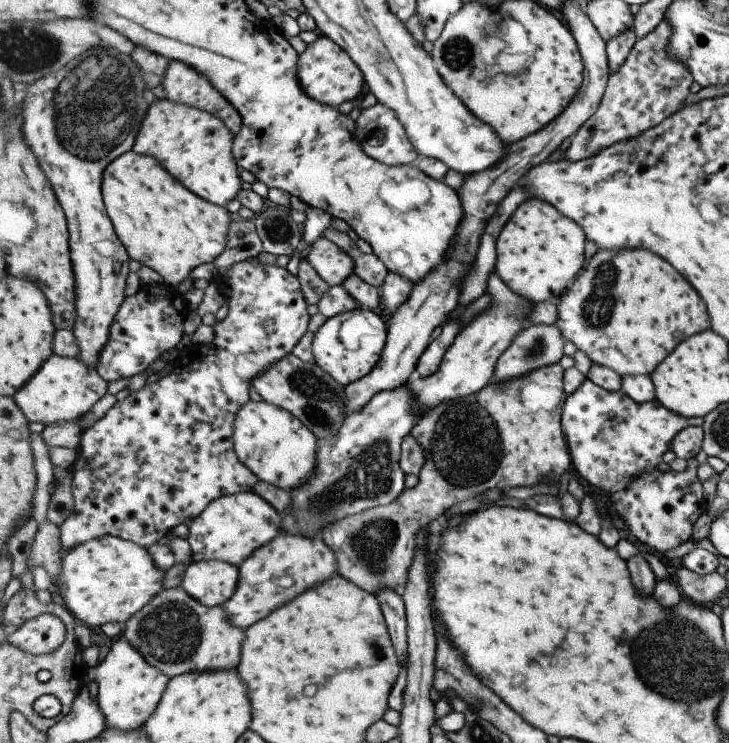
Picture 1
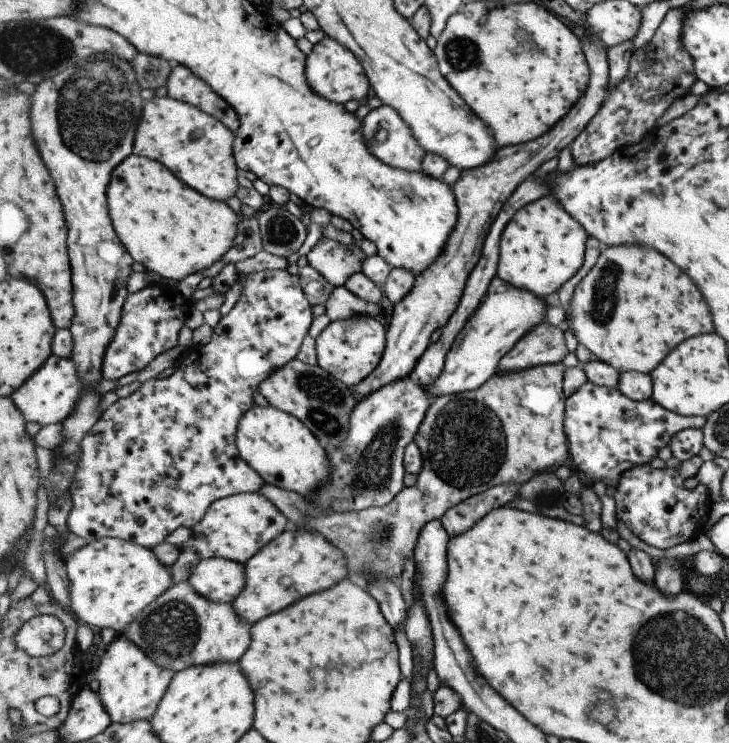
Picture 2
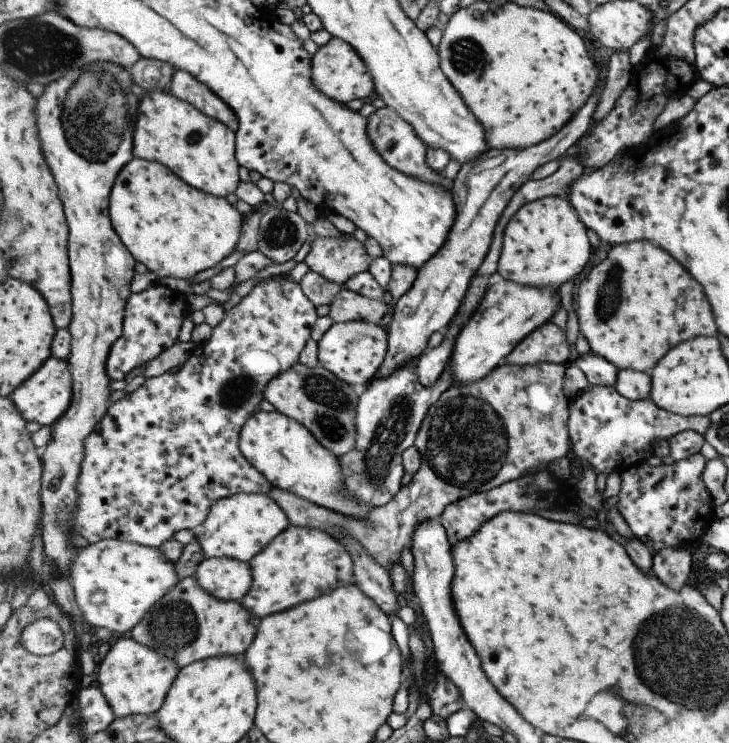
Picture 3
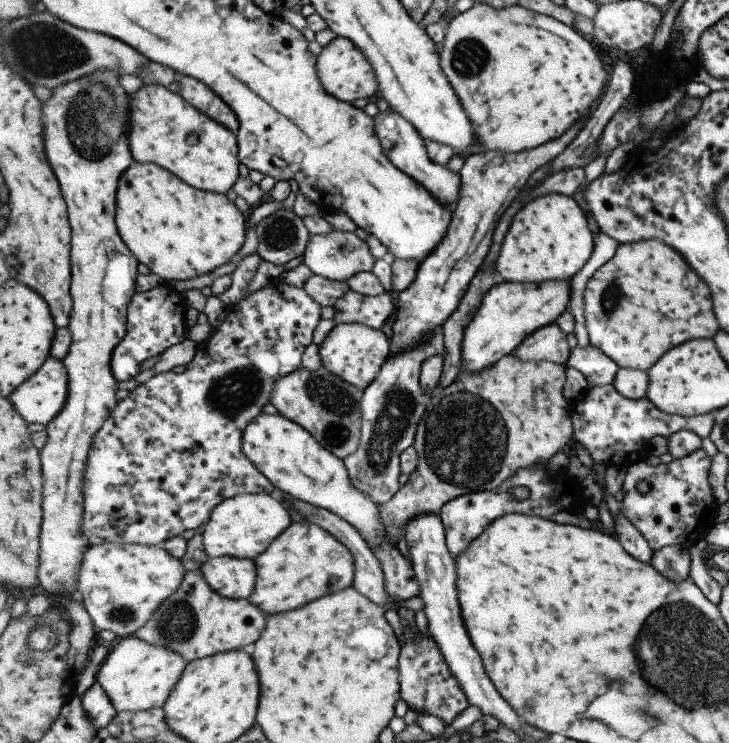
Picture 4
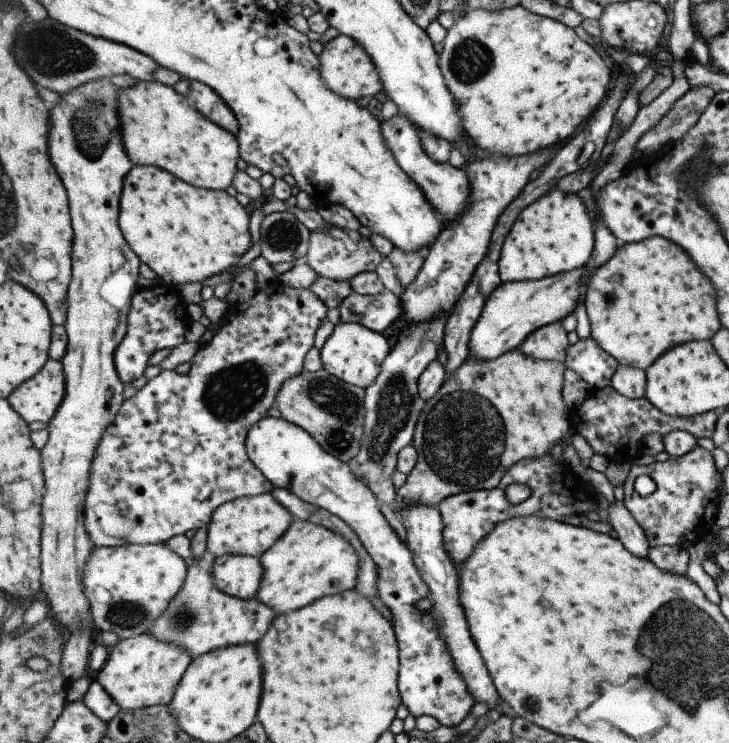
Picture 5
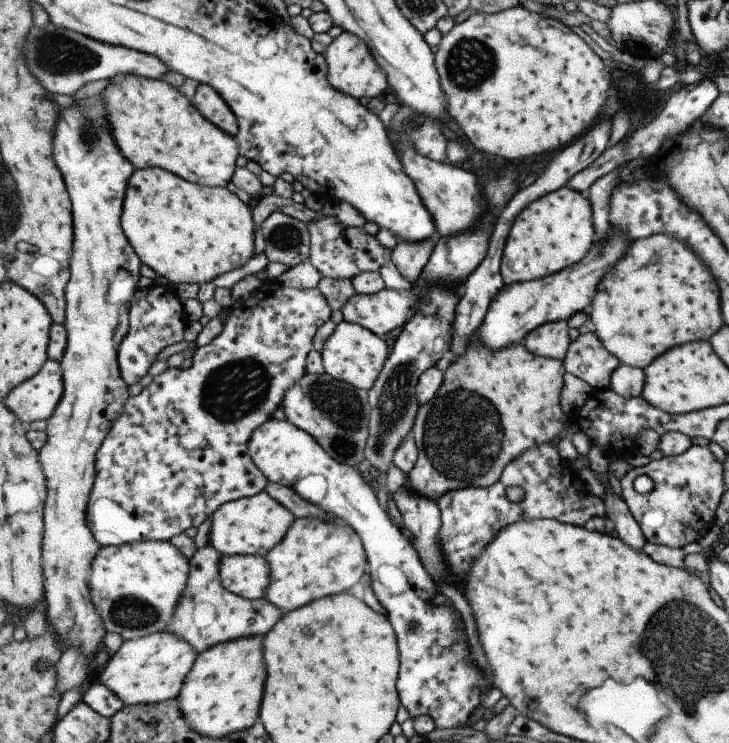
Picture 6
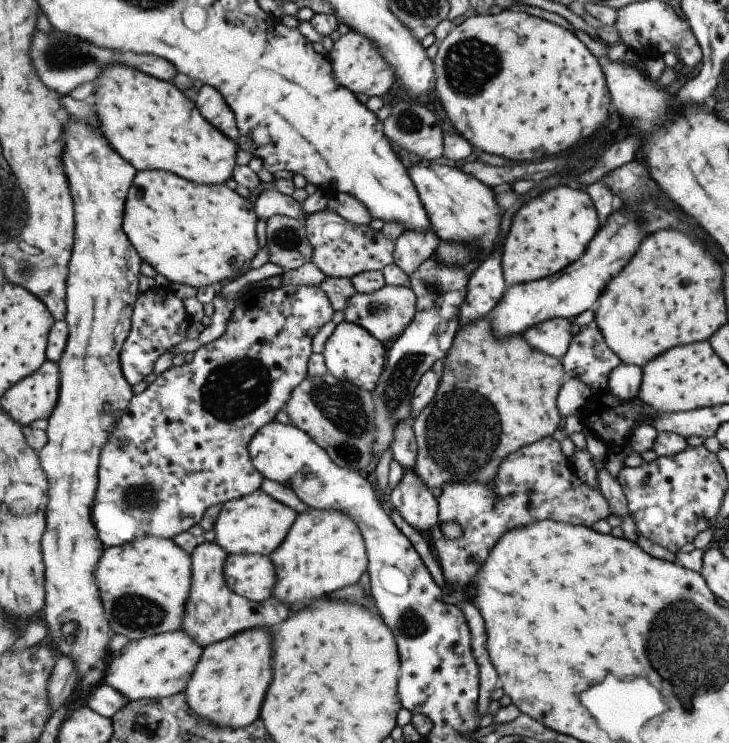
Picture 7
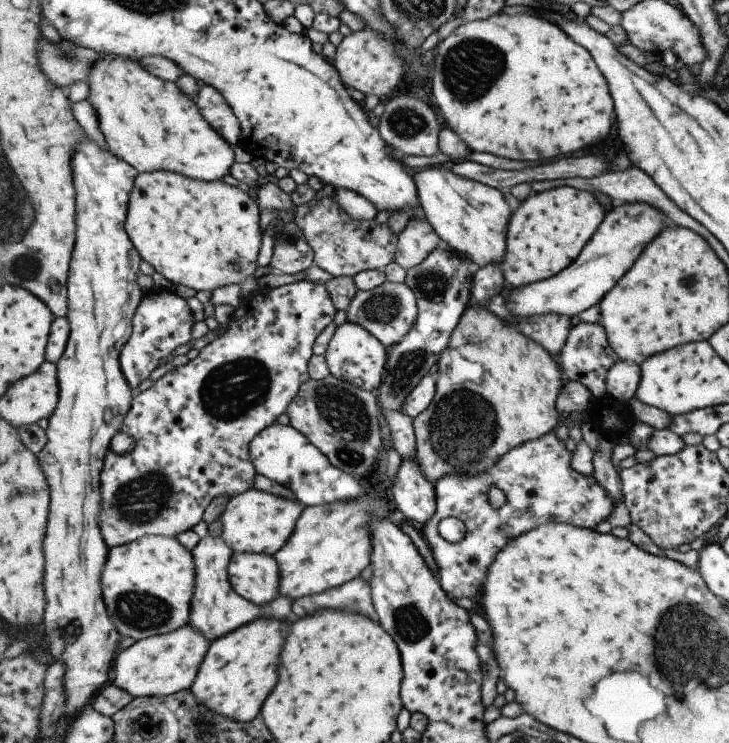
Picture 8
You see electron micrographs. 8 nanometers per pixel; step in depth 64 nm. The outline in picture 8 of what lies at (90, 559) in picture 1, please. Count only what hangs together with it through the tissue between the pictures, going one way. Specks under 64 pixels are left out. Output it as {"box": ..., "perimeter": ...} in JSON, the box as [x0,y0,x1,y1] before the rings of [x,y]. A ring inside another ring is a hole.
{"box":[103,535,196,641],"perimeter":[[[145,535],[129,544],[110,548],[109,562],[103,574],[104,599],[109,606],[109,616],[117,630],[124,636],[140,641],[162,635],[190,624],[192,598],[196,589],[196,558],[177,537]]]}

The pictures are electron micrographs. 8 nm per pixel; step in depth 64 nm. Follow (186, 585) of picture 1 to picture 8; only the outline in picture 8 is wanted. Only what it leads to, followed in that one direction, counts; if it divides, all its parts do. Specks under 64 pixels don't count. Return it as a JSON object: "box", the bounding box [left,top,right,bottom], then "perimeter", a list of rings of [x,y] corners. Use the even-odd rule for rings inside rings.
{"box":[229,553,281,606],"perimeter":[[[235,553],[229,565],[233,588],[259,606],[281,596],[281,573],[274,555],[265,553]]]}

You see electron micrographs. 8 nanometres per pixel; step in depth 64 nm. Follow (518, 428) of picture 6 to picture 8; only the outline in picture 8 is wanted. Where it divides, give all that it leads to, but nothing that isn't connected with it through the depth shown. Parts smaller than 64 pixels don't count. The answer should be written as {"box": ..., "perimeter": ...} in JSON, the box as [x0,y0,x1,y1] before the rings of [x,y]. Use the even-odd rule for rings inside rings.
{"box":[413,305,564,484],"perimeter":[[[471,305],[464,312],[464,316],[461,317],[457,328],[453,331],[451,345],[444,350],[442,357],[438,362],[438,368],[438,379],[436,380],[437,394],[435,395],[435,400],[431,402],[431,406],[429,406],[427,410],[424,410],[413,419],[417,441],[416,458],[420,462],[425,476],[435,484],[437,481],[441,480],[443,477],[449,476],[451,473],[469,473],[476,475],[492,469],[505,453],[515,449],[516,446],[538,439],[539,437],[544,436],[544,434],[555,431],[557,428],[559,412],[557,412],[558,406],[556,405],[556,402],[560,396],[562,387],[564,386],[563,371],[560,370],[559,363],[544,346],[541,346],[541,344],[535,342],[532,338],[529,338],[520,327],[515,324],[512,325],[511,323],[506,323],[505,320],[501,320],[497,314],[491,312],[485,305]],[[475,362],[483,364],[483,366],[479,366],[479,372],[485,372],[485,374],[483,374],[483,386],[481,386],[479,390],[475,390]]]}

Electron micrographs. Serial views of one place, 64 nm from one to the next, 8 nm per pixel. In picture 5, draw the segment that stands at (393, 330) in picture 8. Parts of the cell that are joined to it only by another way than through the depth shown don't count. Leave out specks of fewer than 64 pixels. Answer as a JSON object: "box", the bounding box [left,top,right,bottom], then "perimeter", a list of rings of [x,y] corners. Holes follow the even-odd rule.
{"box":[339,290,404,333],"perimeter":[[[387,290],[373,296],[354,292],[341,303],[339,310],[343,323],[359,323],[378,333],[385,332],[404,316],[402,298]]]}

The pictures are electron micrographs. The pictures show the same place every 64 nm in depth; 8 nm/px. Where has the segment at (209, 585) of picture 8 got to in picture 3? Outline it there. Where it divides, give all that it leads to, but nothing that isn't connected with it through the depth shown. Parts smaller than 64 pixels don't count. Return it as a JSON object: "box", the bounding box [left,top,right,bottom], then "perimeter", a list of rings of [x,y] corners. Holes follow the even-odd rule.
{"box":[129,577,261,668],"perimeter":[[[188,577],[183,579],[172,592],[169,592],[157,605],[153,606],[152,612],[129,634],[132,639],[140,644],[147,645],[158,651],[161,655],[169,657],[178,663],[181,668],[186,668],[198,661],[206,661],[209,658],[224,656],[241,656],[249,650],[253,644],[257,632],[261,626],[261,618],[255,618],[253,612],[241,604],[241,601],[223,601],[213,597],[207,590],[202,588],[198,578]]]}

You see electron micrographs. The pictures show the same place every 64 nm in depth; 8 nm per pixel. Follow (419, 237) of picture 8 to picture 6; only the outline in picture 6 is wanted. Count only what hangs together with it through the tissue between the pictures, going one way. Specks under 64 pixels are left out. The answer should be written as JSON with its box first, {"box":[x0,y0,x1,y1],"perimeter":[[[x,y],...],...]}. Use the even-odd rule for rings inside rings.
{"box":[391,237,437,284],"perimeter":[[[429,237],[419,242],[399,241],[398,245],[393,248],[391,262],[398,266],[401,274],[407,280],[415,284],[432,257],[437,244],[437,238]]]}

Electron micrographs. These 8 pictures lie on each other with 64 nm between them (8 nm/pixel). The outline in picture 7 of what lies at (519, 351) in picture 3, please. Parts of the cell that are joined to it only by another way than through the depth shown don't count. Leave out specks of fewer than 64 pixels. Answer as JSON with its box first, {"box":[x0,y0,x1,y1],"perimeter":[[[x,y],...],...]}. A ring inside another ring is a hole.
{"box":[524,318,574,359],"perimeter":[[[552,318],[532,326],[524,336],[531,347],[562,359],[568,353],[574,337],[571,324],[572,320],[566,318]]]}

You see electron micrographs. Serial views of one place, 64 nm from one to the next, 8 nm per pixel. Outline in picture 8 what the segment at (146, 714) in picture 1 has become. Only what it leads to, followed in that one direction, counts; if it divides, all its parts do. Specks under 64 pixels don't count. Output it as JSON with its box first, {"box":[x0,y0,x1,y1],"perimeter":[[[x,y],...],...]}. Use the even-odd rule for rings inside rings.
{"box":[113,625,212,697],"perimeter":[[[193,625],[127,647],[114,662],[113,682],[135,697],[168,697],[192,688],[212,642]]]}

